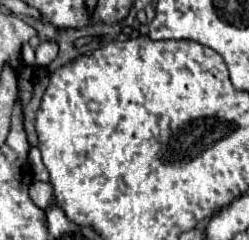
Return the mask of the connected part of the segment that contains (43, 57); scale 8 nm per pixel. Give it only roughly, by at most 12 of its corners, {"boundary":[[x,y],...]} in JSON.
{"boundary":[[45,41],[37,47],[35,69],[47,69],[59,45]]}

